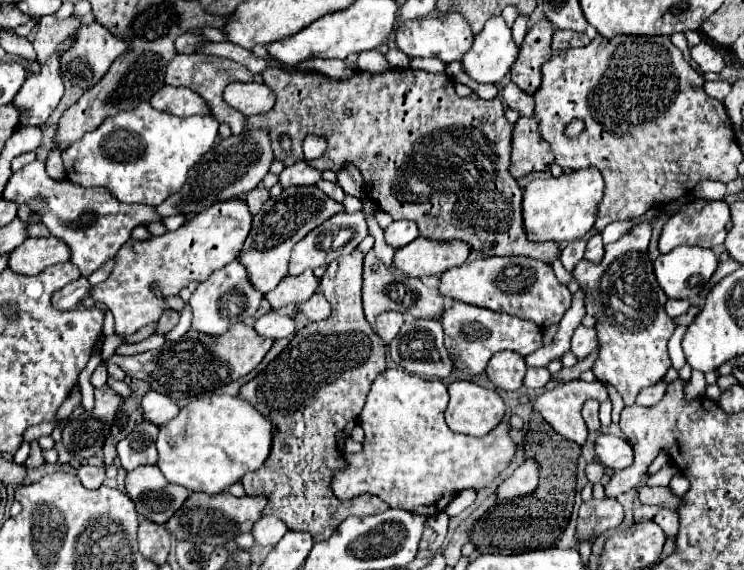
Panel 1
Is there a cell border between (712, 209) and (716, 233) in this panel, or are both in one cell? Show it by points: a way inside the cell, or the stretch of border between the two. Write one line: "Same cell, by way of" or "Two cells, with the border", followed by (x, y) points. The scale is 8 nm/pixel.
Same cell, by way of (720, 220)

